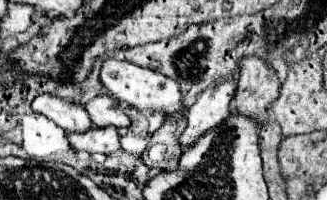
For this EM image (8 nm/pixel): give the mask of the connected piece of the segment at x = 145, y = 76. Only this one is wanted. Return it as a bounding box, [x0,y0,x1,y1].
[99,58,181,114]

